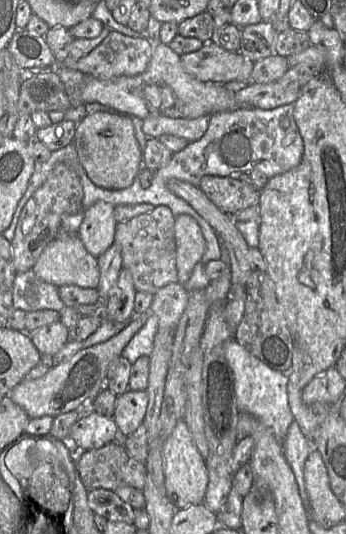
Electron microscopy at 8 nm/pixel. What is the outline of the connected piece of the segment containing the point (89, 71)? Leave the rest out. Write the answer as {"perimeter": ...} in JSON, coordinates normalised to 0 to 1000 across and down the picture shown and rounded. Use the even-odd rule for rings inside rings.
{"perimeter":[[[318,58],[309,69],[257,101],[220,112],[194,107],[165,116],[165,125],[231,133],[254,142],[286,148],[321,148],[344,142],[393,142],[413,137],[442,101],[445,81],[425,69],[393,71],[338,58]]]}

